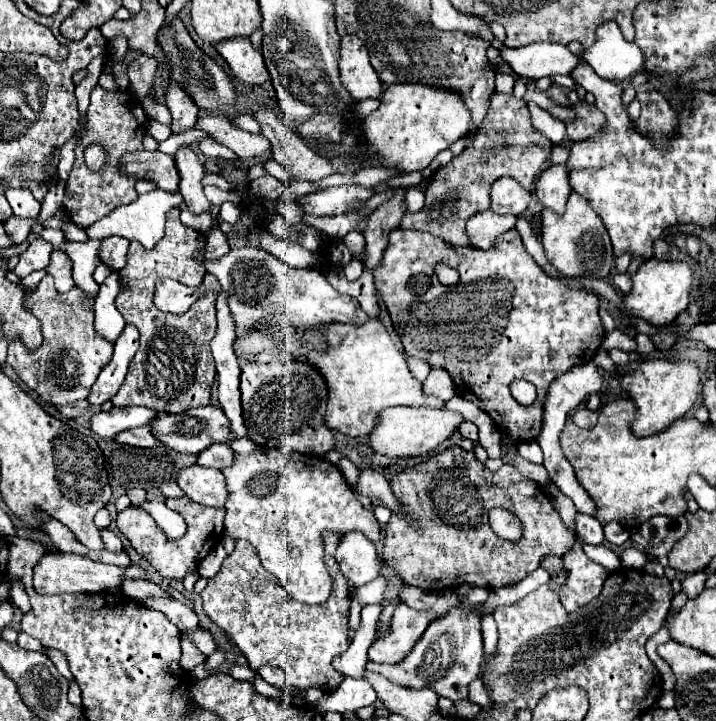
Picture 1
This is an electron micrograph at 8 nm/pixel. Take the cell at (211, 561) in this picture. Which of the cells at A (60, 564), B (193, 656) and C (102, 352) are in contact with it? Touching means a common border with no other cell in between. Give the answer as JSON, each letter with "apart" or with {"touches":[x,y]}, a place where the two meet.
{"A":"apart","B":"apart","C":"apart"}

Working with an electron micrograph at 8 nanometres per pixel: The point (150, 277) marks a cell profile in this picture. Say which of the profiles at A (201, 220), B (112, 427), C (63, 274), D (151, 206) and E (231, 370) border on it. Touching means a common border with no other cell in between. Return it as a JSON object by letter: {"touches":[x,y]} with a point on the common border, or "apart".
{"A":{"touches":[188,226]},"B":{"touches":[121,407]},"C":"apart","D":{"touches":[162,234]},"E":{"touches":[213,337]}}

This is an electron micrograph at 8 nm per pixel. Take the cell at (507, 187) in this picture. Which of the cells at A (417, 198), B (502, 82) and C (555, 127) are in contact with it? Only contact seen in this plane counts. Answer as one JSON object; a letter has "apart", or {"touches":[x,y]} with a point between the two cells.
{"A":"apart","B":"apart","C":"apart"}

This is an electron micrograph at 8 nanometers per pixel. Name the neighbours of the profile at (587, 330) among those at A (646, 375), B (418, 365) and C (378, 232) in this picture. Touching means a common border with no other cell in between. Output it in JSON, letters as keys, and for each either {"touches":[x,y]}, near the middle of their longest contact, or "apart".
{"A":"apart","B":{"touches":[422,359]},"C":{"touches":[386,246]}}

